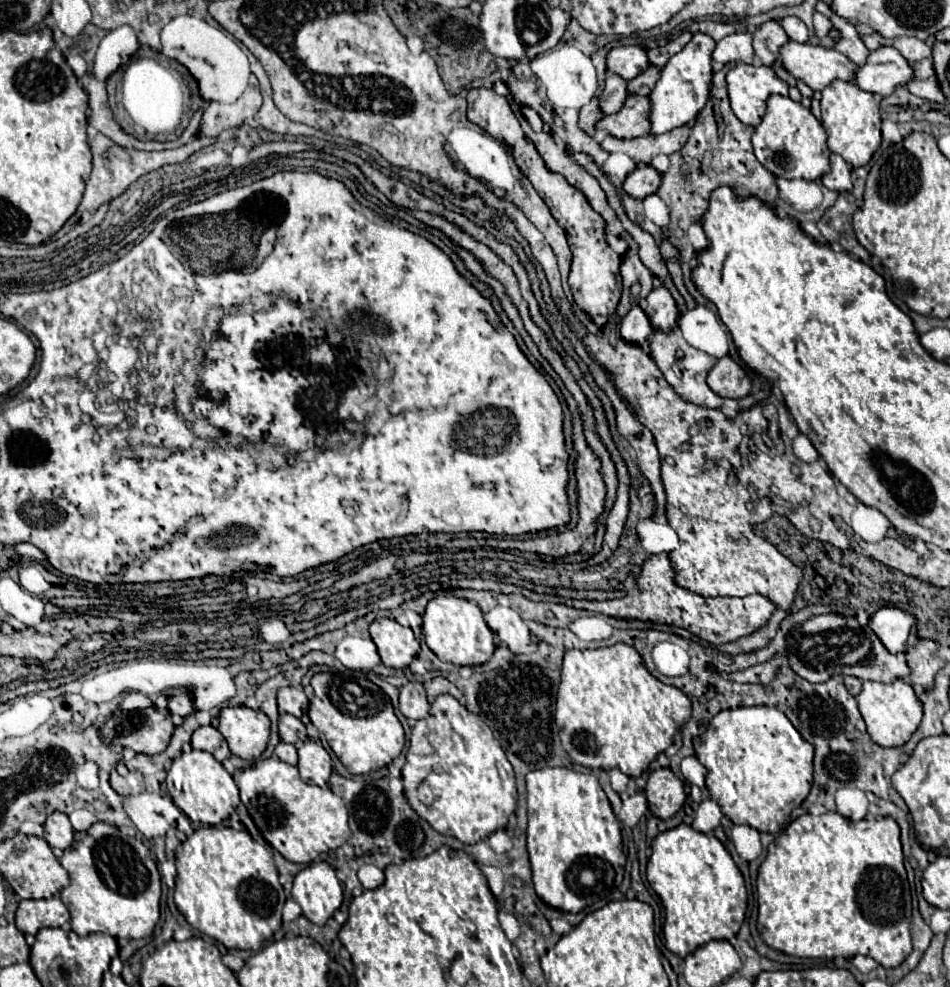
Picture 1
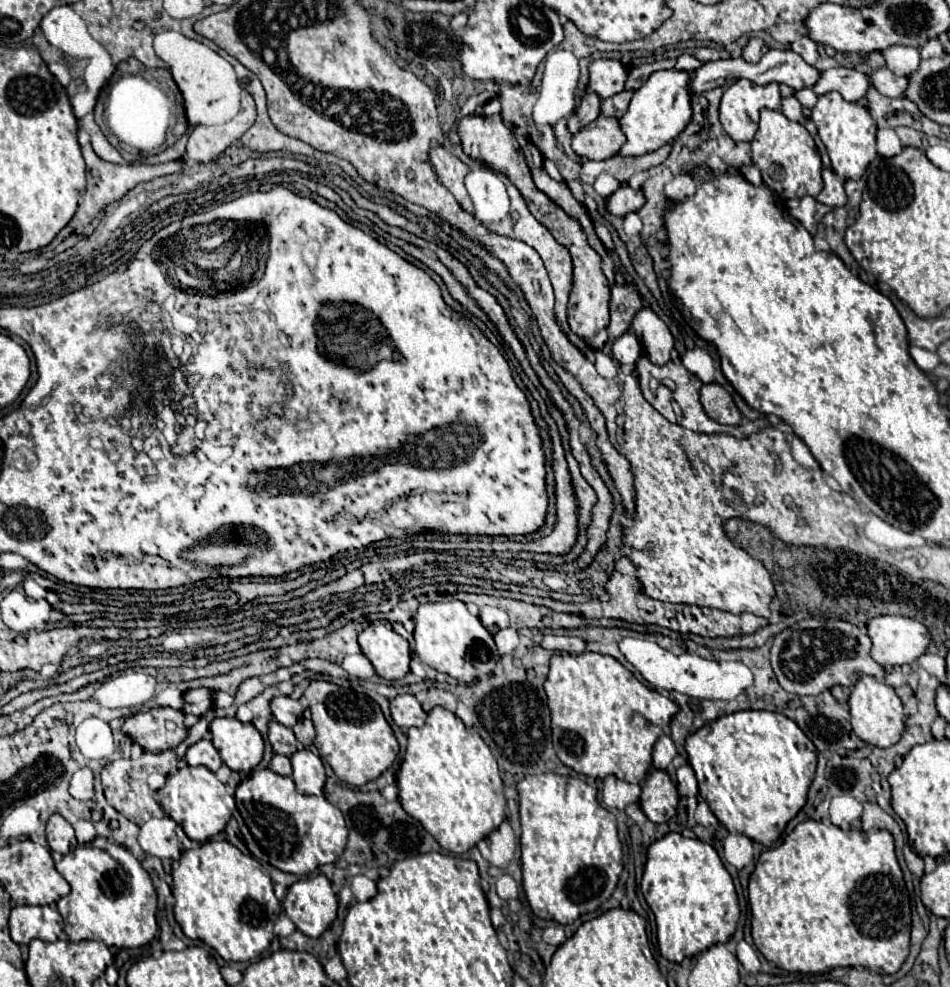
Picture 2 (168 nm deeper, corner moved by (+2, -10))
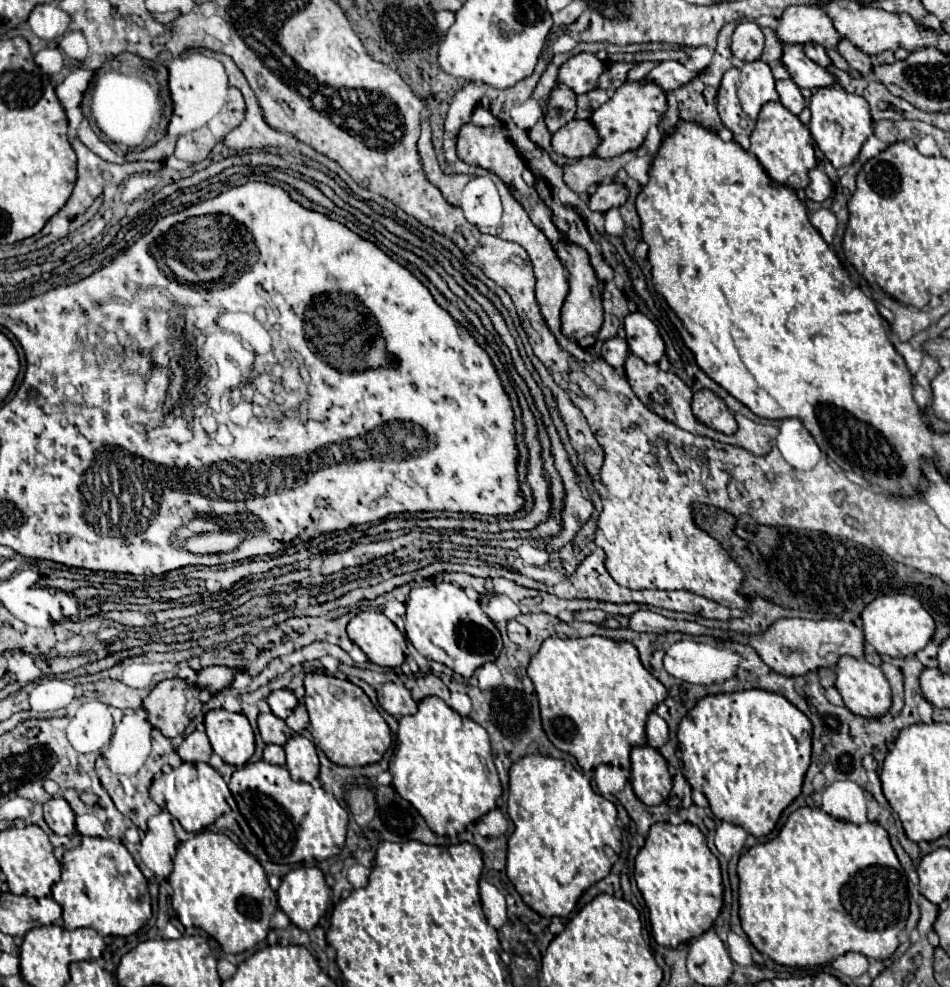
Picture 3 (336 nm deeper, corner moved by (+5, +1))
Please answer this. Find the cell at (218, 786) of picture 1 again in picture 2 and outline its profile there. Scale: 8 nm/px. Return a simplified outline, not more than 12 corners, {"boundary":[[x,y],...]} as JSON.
{"boundary":[[182,767],[160,807],[194,841],[224,831],[234,799],[206,767]]}

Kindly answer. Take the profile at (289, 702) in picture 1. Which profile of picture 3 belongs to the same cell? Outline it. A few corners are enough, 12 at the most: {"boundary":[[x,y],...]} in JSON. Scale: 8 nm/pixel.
{"boundary":[[289,688],[273,690],[267,702],[273,714],[287,716],[299,704]]}

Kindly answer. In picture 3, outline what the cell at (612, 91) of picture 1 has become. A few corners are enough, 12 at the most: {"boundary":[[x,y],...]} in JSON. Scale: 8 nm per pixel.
{"boundary":[[557,86],[547,104],[545,124],[557,132],[577,112],[577,94]]}

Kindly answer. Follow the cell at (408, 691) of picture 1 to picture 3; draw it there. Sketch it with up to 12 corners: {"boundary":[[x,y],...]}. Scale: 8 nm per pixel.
{"boundary":[[403,684],[377,688],[377,700],[395,718],[417,712]]}

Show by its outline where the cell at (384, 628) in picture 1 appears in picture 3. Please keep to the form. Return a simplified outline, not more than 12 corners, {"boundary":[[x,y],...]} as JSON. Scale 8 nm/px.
{"boundary":[[359,612],[347,634],[377,666],[405,660],[405,636],[383,612]]}

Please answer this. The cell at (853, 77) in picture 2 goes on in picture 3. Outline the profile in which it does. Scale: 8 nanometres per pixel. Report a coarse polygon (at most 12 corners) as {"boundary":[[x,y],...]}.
{"boundary":[[785,48],[781,62],[799,88],[837,84],[827,68],[801,48]]}

